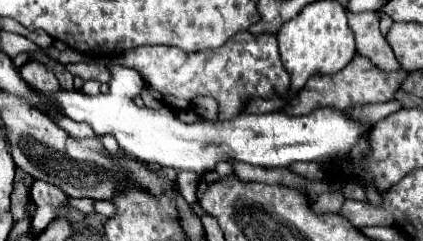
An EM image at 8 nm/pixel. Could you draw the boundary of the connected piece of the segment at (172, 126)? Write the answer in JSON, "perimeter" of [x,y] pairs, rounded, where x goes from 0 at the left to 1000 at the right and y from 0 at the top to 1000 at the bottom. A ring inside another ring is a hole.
{"perimeter":[[[258,278],[267,328],[253,394],[206,402],[187,378],[144,378],[130,394],[135,444],[173,502],[210,510],[229,560],[267,560],[281,610],[338,676],[376,676],[418,710],[461,710],[485,726],[508,701],[518,668],[574,668],[612,693],[678,693],[697,668],[773,676],[787,660],[844,668],[868,635],[868,544],[877,519],[830,502],[811,461],[749,452],[730,477],[683,485],[664,461],[626,477],[570,469],[537,502],[461,502],[428,510],[395,452],[329,452],[314,402],[343,357],[333,311],[310,278]]]}

